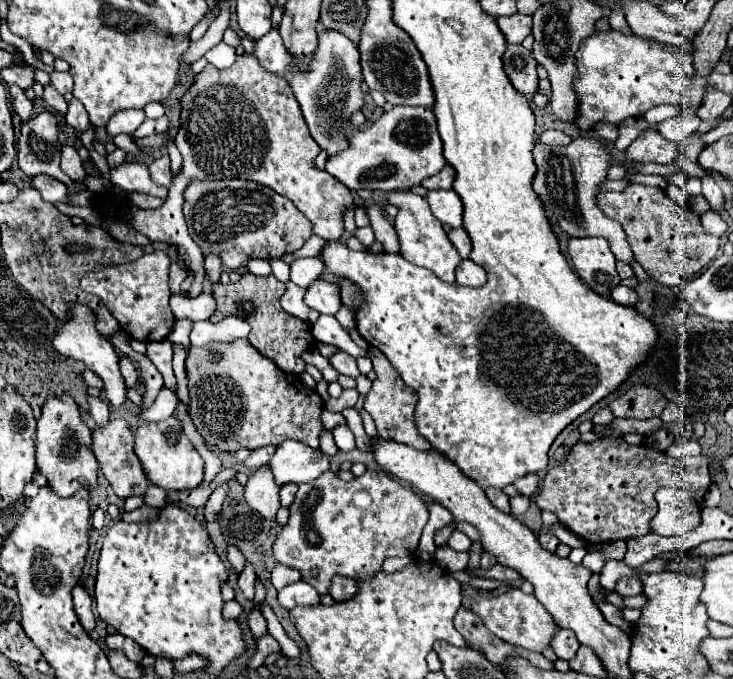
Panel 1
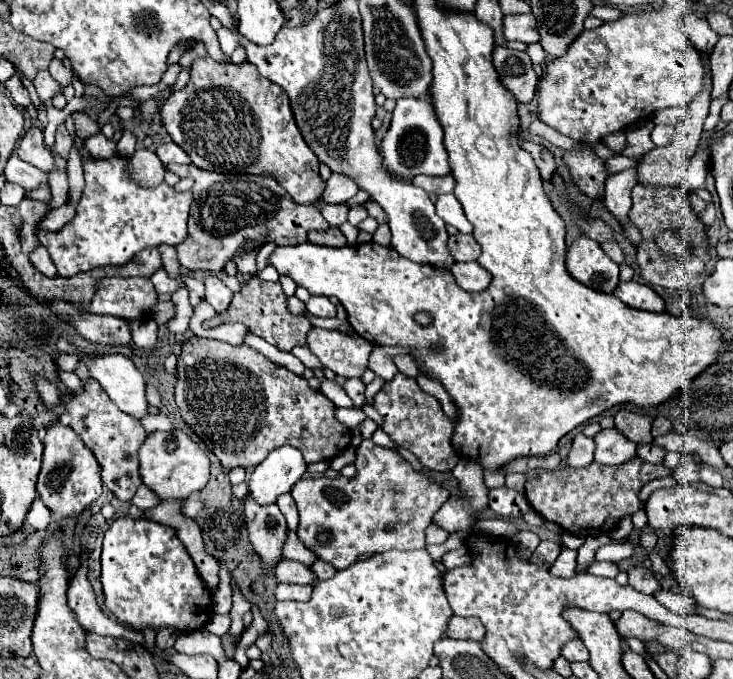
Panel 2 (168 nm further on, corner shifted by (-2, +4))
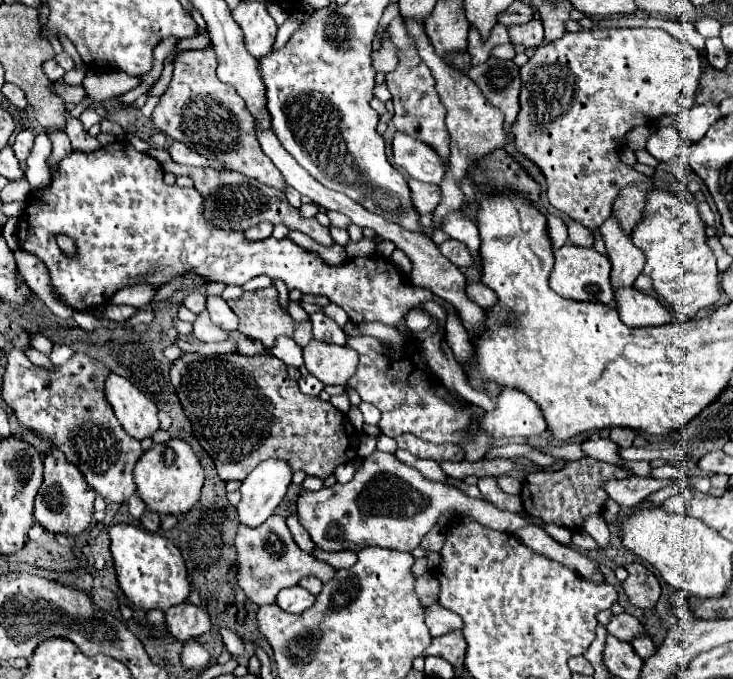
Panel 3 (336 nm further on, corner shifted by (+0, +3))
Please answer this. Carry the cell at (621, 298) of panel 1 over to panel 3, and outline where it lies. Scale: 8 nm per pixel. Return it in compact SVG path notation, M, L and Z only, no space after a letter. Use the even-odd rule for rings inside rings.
M624 287L624 291L616 291L616 303L620 319L628 327L656 327L672 321L668 309L664 309L654 297L634 287Z

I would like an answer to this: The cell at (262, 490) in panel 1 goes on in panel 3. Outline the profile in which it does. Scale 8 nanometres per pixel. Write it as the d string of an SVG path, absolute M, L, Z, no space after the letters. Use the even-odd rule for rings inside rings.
M278 515L268 517L258 529L250 527L238 527L236 533L236 581L238 587L244 591L246 599L262 605L276 603L276 595L280 589L294 587L304 575L316 575L320 581L330 581L336 573L334 567L330 567L324 561L318 561L316 557L304 553L292 539L292 533L286 525L286 521Z

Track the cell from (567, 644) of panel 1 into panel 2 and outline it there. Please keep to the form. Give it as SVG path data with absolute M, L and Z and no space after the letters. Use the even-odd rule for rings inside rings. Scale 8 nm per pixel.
M572 638L562 646L562 656L570 662L586 662L588 650L586 650L586 646L582 646L582 642L578 638Z

